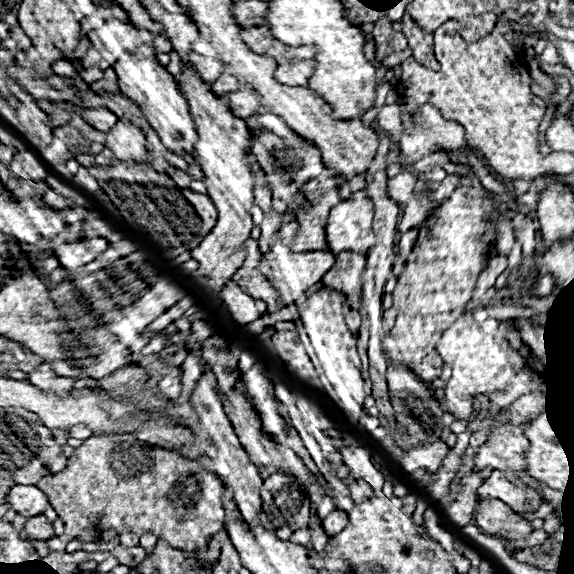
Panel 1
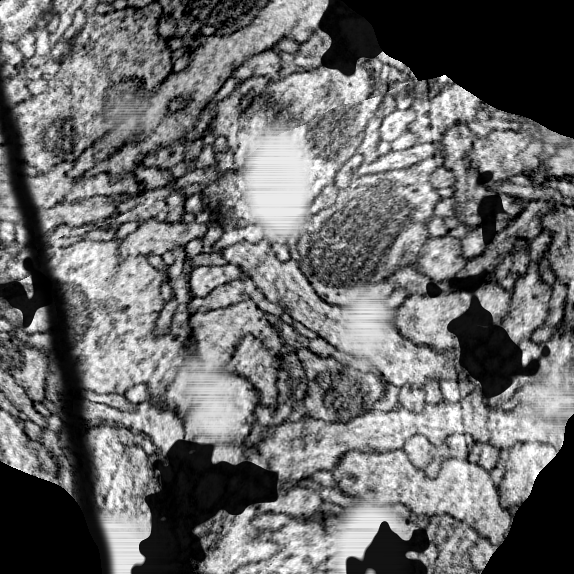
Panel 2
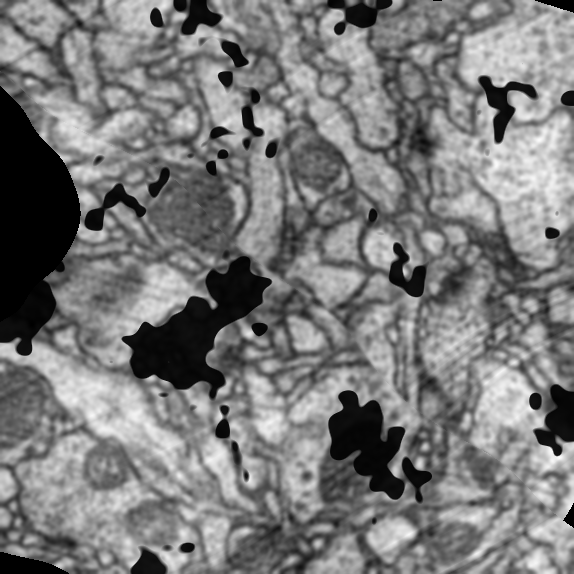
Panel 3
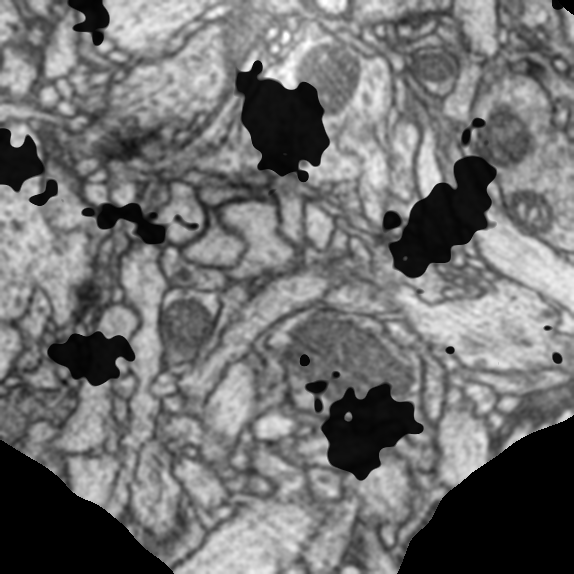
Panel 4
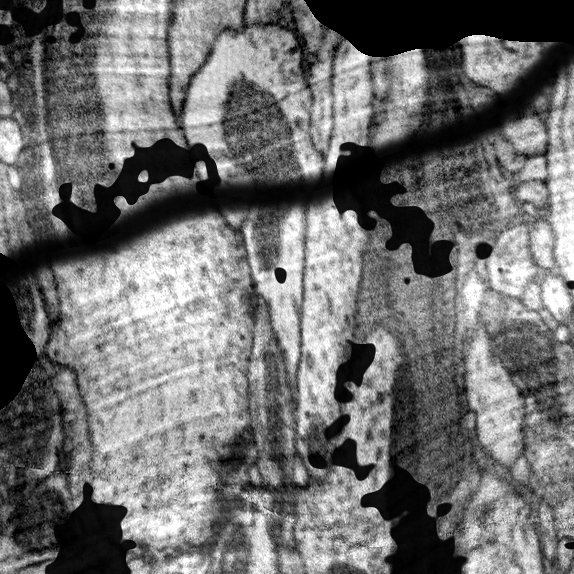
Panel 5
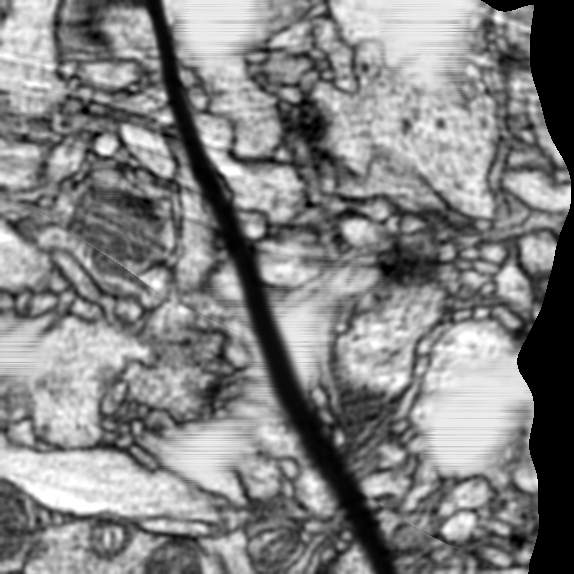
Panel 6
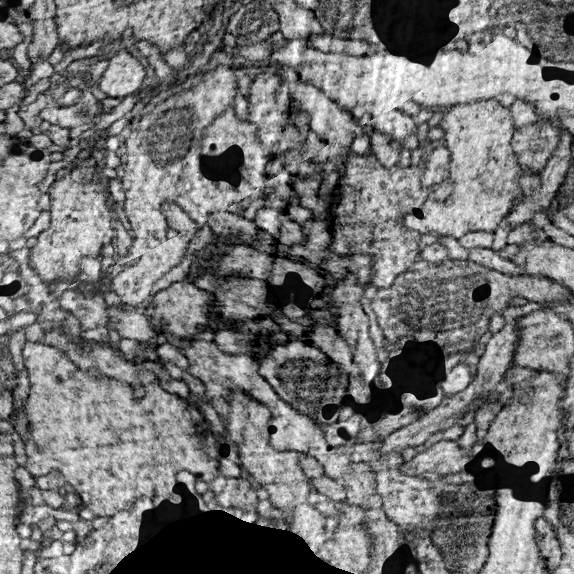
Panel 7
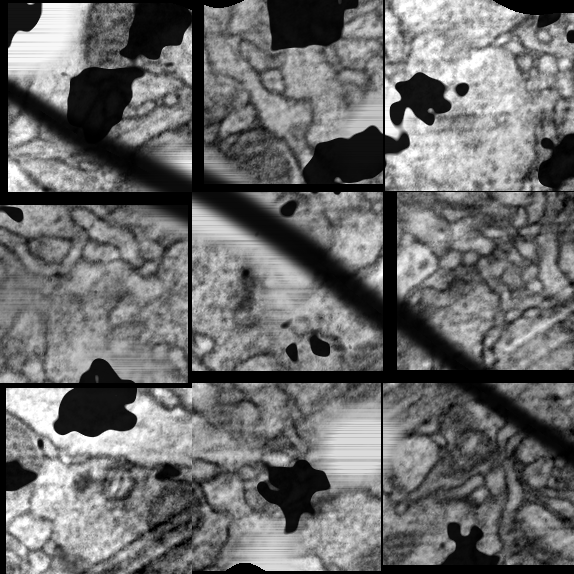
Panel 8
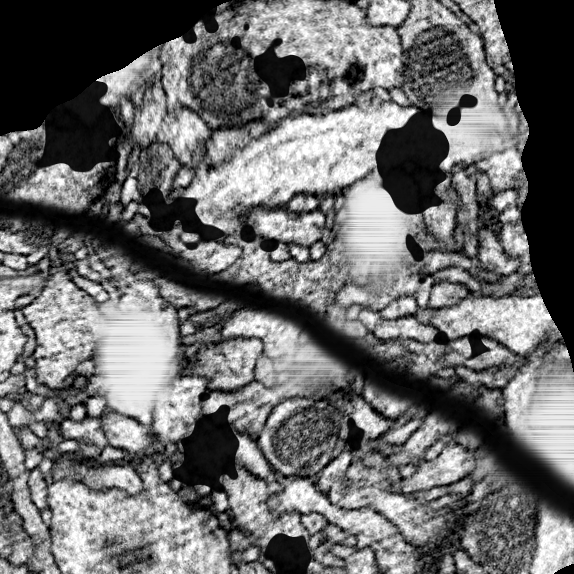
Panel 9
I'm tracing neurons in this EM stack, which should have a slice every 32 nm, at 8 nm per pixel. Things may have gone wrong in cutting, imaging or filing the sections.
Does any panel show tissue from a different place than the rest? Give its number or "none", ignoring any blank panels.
5

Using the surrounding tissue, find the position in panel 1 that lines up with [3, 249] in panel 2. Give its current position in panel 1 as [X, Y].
[350, 513]

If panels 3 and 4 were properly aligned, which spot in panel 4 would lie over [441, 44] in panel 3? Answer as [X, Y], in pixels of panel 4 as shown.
[22, 381]

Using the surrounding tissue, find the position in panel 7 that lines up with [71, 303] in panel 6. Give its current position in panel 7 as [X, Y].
[494, 241]

